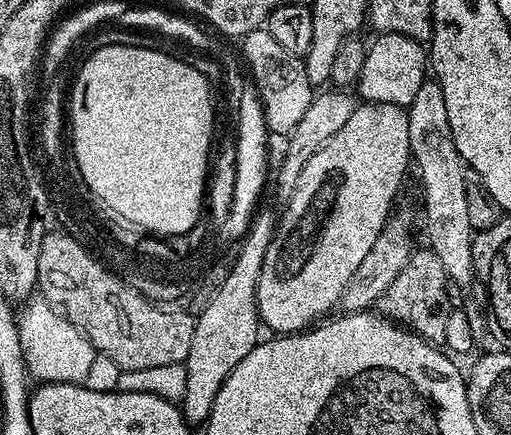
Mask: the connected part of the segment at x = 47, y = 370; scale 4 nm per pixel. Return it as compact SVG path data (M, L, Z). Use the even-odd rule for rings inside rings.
M42 297L29 298L23 307L24 312L22 310L19 312L16 324L18 341L22 341L22 357L26 361L29 376L40 385L46 383L83 385L90 365L98 354L94 344L65 315L61 315Z

